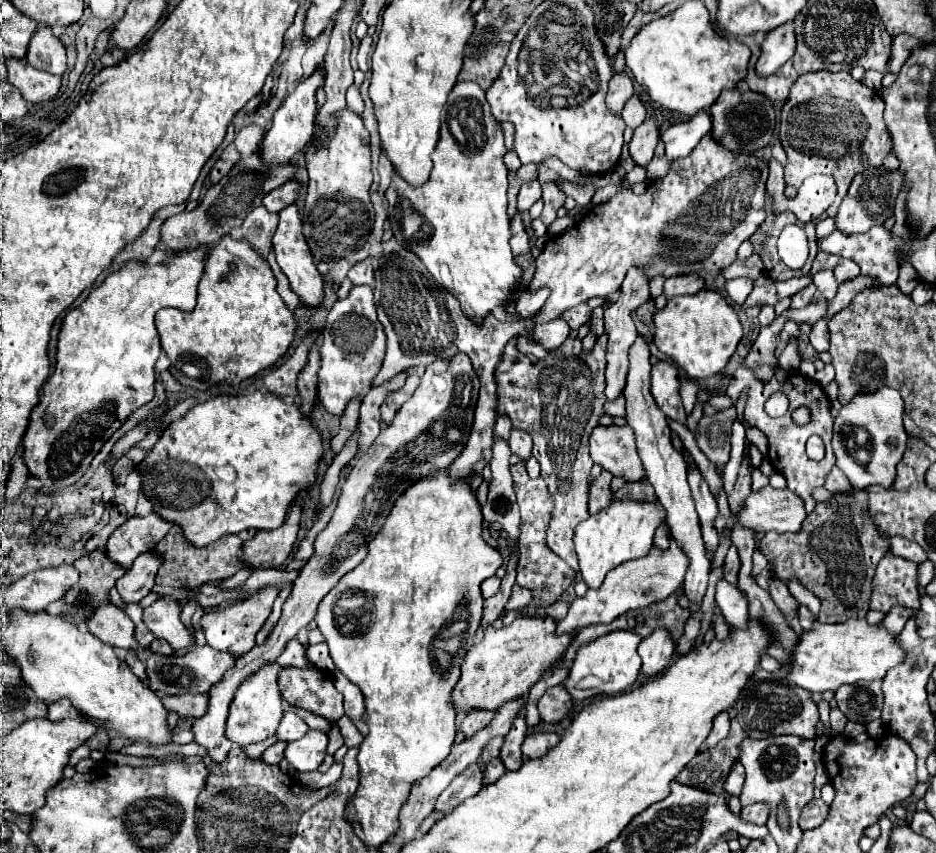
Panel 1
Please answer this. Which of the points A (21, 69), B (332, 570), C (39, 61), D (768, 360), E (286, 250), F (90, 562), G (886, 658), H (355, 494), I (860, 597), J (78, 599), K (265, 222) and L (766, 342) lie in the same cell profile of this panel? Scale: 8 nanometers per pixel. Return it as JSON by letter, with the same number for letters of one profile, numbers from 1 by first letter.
{"A":1,"B":2,"C":3,"D":4,"E":5,"F":6,"G":7,"H":2,"I":8,"J":6,"K":9,"L":4}

